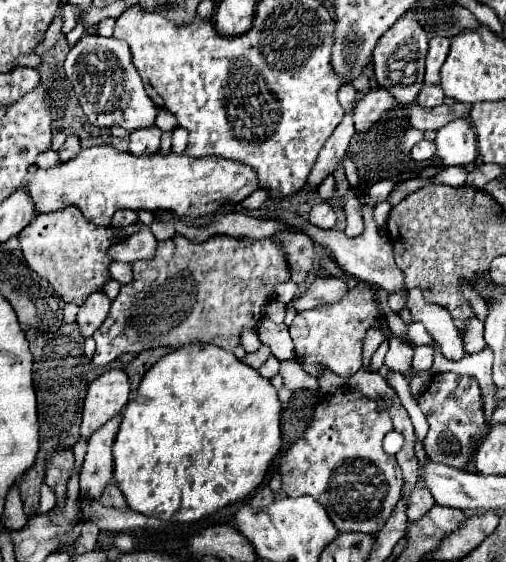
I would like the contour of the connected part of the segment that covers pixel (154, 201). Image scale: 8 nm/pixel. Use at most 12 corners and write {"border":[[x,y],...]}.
{"border":[[84,148],[24,178],[36,212],[215,214],[252,168],[186,152]]}

